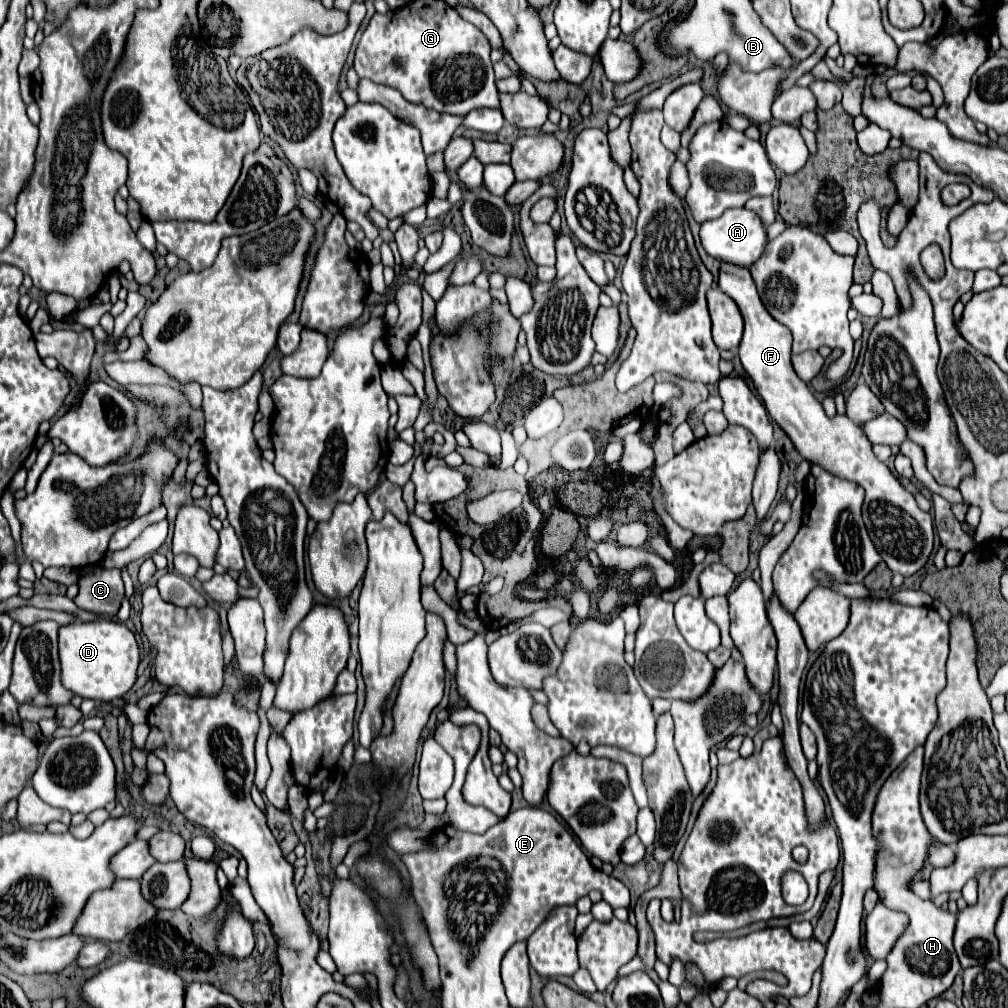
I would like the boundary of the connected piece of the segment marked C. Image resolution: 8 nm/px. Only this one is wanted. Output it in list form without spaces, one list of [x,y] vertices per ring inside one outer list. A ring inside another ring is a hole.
[[[89,568],[85,576],[79,580],[79,594],[75,604],[81,610],[89,610],[93,614],[117,616],[121,600],[125,598],[125,588],[121,580],[121,572],[117,568]]]

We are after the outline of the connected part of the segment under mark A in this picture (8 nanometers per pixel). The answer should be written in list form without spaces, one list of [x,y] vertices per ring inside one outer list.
[[[747,208],[725,210],[723,216],[701,224],[701,244],[717,260],[725,260],[737,266],[751,266],[757,262],[767,246],[767,228],[757,214]]]

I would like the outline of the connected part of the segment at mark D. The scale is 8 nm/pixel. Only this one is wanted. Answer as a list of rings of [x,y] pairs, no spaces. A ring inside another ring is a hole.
[[[117,620],[75,622],[59,628],[59,658],[63,686],[81,698],[109,702],[123,698],[137,682],[141,650],[135,634]]]

